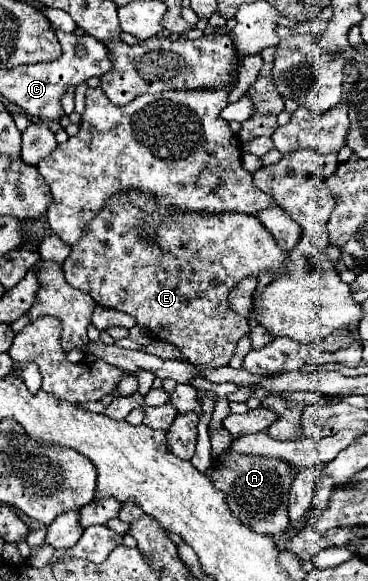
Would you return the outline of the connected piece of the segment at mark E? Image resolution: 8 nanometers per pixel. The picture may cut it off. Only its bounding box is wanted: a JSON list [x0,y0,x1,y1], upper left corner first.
[62,192,290,366]

